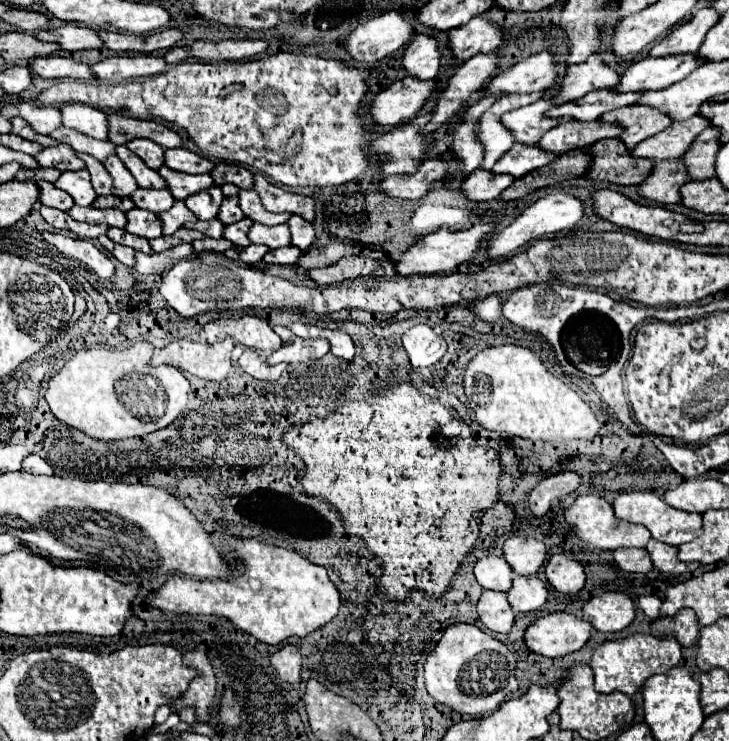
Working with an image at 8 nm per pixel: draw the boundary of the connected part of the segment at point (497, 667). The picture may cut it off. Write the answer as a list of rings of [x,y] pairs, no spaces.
[[[454,623],[450,625],[442,639],[434,645],[432,653],[424,665],[424,679],[428,693],[458,713],[466,713],[470,717],[484,717],[498,709],[512,693],[518,691],[516,673],[516,657],[514,653],[498,639],[480,631],[470,623]]]

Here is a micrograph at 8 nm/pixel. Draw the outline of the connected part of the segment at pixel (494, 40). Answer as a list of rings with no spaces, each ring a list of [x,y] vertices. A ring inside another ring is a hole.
[[[476,15],[466,25],[450,29],[450,47],[460,61],[474,57],[476,53],[494,51],[502,43],[502,27],[490,19]]]

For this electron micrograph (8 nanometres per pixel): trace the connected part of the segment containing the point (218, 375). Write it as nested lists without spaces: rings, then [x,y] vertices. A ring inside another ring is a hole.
[[[224,339],[222,343],[208,345],[198,341],[172,341],[164,349],[156,351],[154,365],[174,365],[182,371],[188,371],[200,379],[222,381],[230,371],[230,351],[234,343],[232,339]]]

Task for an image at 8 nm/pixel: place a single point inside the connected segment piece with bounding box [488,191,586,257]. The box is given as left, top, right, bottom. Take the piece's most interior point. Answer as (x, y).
(558, 211)

